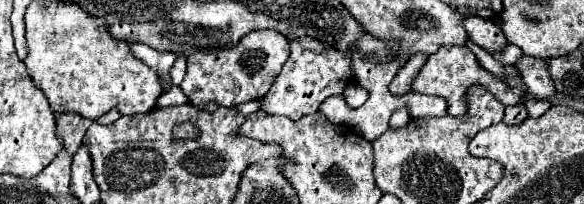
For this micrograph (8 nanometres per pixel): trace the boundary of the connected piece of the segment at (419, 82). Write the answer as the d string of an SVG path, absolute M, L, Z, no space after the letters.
M440 46L440 50L430 54L426 64L420 68L420 72L416 74L416 78L412 82L412 92L416 92L416 94L432 94L432 96L446 98L448 112L452 116L458 116L460 108L462 108L464 92L466 92L466 88L470 84L484 84L496 98L500 98L500 102L504 106L516 106L520 102L520 96L516 96L514 90L508 84L504 84L502 80L492 76L488 70L484 70L480 66L480 62L476 60L476 56L468 48L464 48L464 46Z

